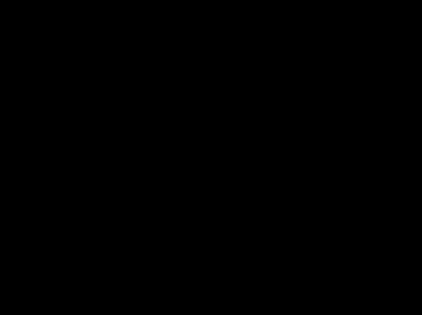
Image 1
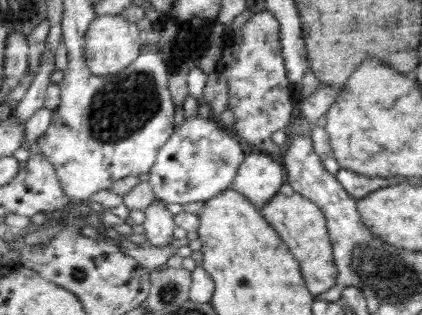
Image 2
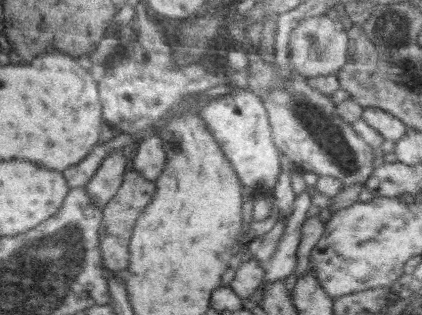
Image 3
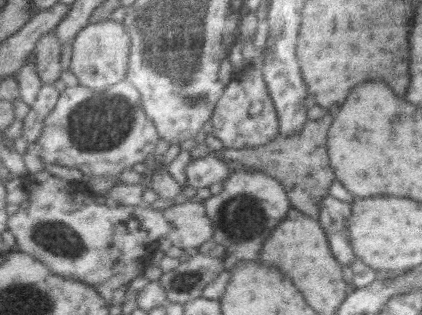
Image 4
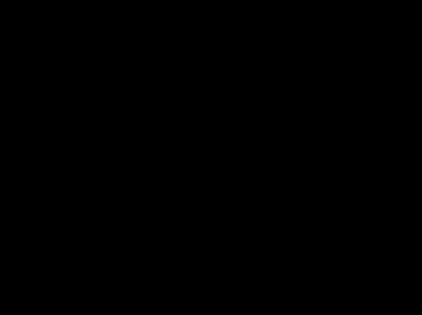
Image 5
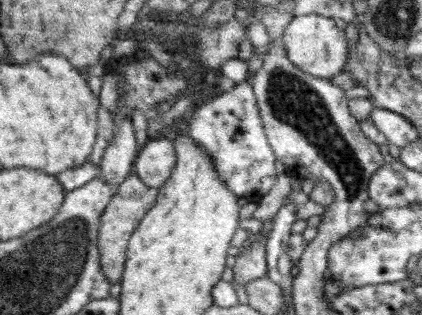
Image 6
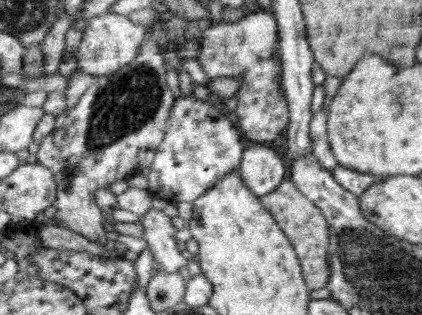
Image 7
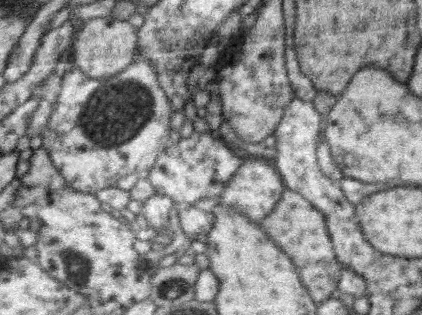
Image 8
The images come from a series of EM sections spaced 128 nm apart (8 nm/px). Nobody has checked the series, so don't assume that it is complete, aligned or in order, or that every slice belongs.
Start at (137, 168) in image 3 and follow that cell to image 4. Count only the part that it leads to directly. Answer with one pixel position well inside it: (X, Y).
(253, 204)

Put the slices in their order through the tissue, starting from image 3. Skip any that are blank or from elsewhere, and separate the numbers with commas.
3, 6, 7, 2, 8, 4

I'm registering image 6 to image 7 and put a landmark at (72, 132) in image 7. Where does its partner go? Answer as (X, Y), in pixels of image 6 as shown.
(349, 132)

